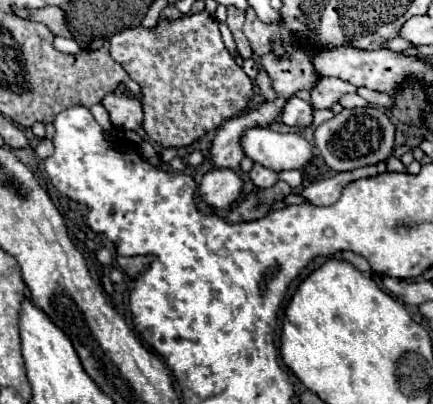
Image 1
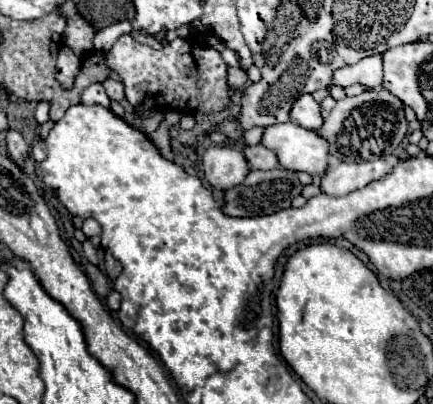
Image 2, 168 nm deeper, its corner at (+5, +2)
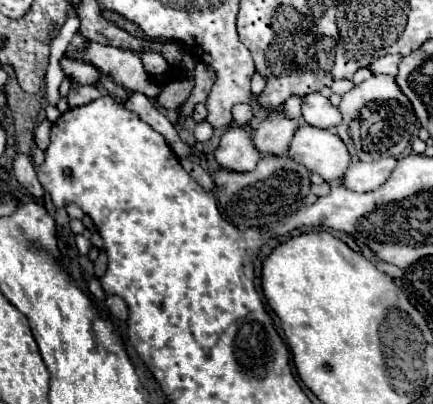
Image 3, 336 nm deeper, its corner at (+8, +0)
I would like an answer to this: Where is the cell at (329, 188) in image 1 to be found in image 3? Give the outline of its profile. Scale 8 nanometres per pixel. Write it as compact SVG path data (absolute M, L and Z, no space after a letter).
M384 157L370 163L358 161L350 165L342 183L352 191L374 191L390 179L390 173L394 171L394 167L396 167L394 157Z

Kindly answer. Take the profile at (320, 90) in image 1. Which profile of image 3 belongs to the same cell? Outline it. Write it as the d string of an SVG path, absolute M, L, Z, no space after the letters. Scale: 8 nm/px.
M384 55L384 57L376 59L376 63L372 63L372 65L370 65L370 69L372 69L374 73L386 73L386 75L396 75L400 59L404 59L404 57L402 57L402 55Z

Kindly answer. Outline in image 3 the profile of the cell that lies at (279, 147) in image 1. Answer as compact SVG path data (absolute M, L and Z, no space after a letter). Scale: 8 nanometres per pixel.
M312 125L298 127L288 155L308 171L318 173L324 181L340 181L350 167L348 147L344 147L344 141L336 131Z

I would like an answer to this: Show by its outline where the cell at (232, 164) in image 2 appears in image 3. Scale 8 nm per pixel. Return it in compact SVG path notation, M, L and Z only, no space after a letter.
M244 127L226 131L216 149L216 161L232 171L252 171L260 161L260 151L256 151L250 131Z

